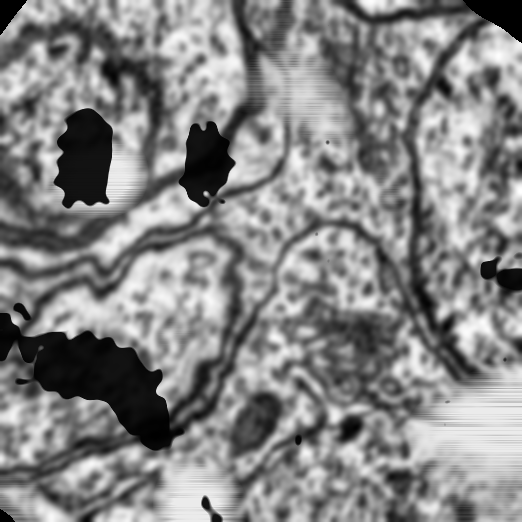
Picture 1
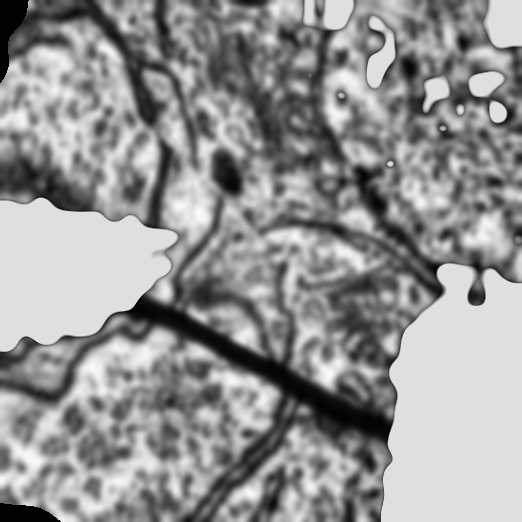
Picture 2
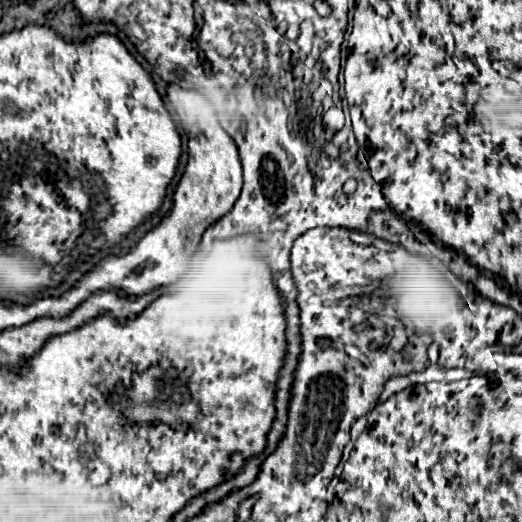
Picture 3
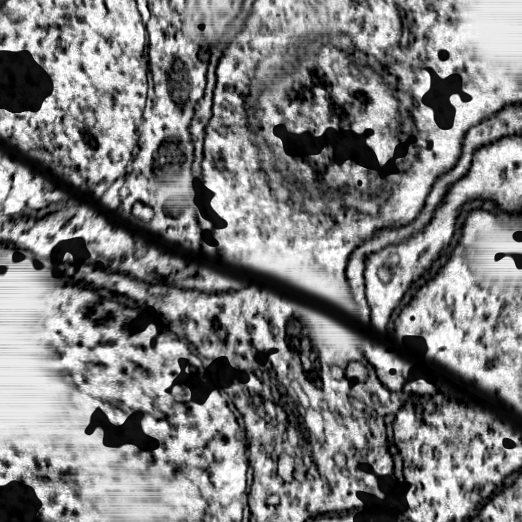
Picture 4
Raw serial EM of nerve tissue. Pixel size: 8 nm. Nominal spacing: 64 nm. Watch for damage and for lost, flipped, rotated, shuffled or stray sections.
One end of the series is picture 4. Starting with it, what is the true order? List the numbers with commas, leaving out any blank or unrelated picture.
4, 3, 2, 1

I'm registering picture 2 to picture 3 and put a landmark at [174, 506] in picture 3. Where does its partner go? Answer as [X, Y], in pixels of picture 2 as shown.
[207, 497]

